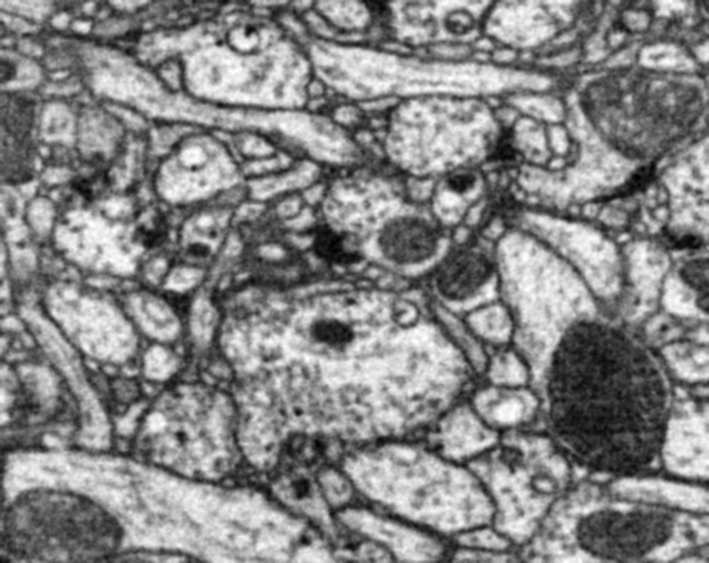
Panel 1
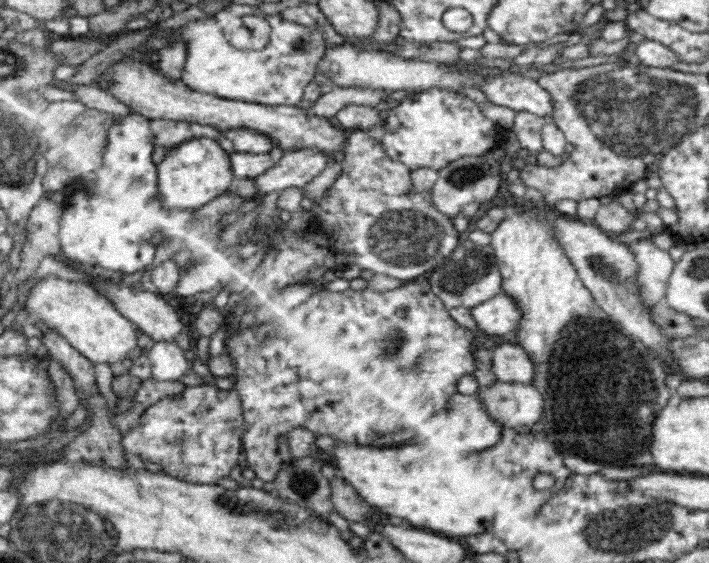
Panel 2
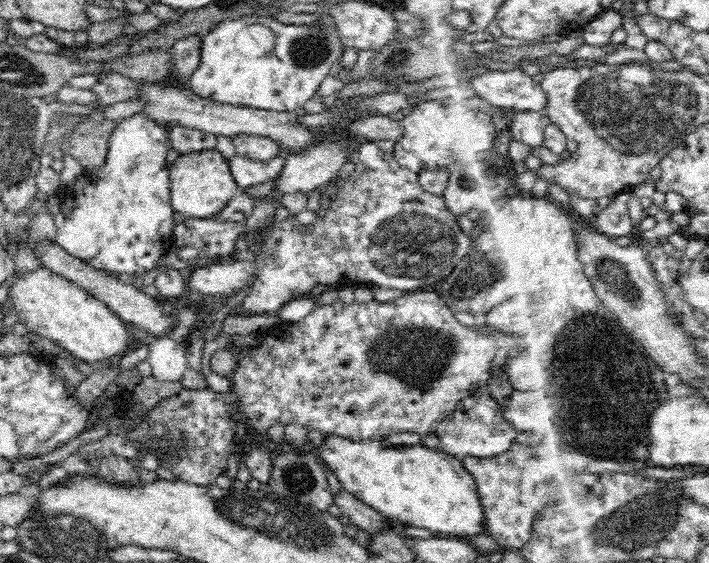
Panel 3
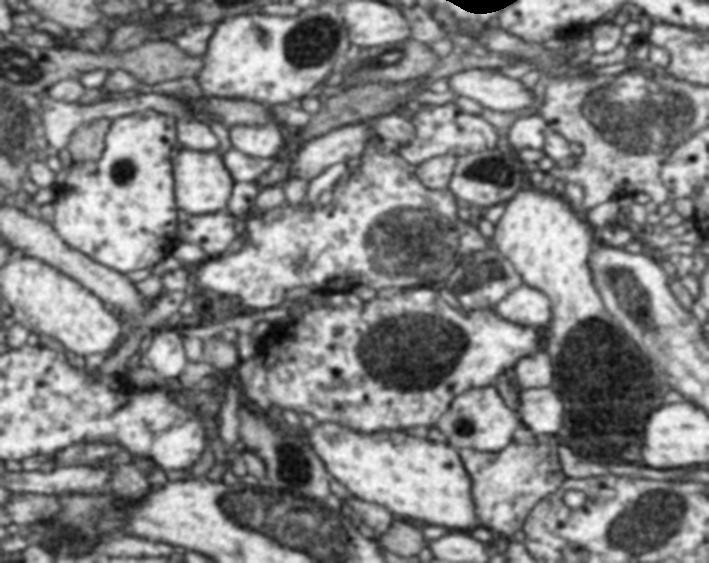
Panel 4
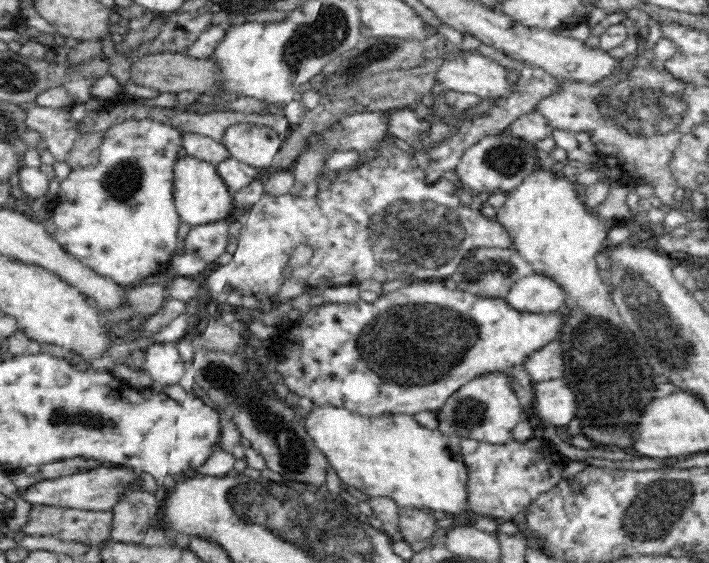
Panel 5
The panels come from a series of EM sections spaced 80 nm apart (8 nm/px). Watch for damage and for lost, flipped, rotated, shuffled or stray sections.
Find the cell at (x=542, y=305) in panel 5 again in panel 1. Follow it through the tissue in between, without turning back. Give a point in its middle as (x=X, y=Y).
(x=494, y=325)

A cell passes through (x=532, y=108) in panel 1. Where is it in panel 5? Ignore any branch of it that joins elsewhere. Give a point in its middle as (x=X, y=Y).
(x=475, y=73)

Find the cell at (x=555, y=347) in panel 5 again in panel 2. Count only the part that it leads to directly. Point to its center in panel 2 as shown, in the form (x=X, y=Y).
(x=509, y=362)

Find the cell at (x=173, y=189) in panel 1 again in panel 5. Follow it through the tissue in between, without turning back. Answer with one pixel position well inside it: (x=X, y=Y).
(x=201, y=194)

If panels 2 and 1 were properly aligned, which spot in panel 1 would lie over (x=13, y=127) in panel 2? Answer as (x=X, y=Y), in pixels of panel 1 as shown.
(x=8, y=125)

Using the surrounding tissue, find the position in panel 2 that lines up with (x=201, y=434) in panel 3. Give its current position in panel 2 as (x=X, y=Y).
(x=204, y=432)

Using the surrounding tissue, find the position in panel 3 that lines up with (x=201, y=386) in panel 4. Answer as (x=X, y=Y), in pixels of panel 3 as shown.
(x=202, y=391)

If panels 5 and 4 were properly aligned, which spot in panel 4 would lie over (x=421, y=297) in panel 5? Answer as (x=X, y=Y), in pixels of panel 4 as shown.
(x=419, y=306)

